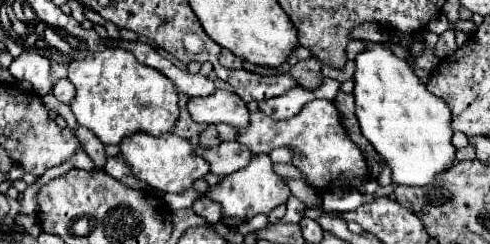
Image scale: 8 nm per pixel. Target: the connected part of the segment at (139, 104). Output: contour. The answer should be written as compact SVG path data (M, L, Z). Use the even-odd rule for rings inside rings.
M105 48L103 52L91 54L83 60L73 60L67 66L67 78L77 90L75 100L69 104L77 118L77 124L89 128L103 144L121 144L123 138L137 132L145 132L151 136L167 134L171 132L171 128L175 126L179 118L179 104L177 104L179 98L171 80L167 80L159 70L153 70L141 64L129 50Z

